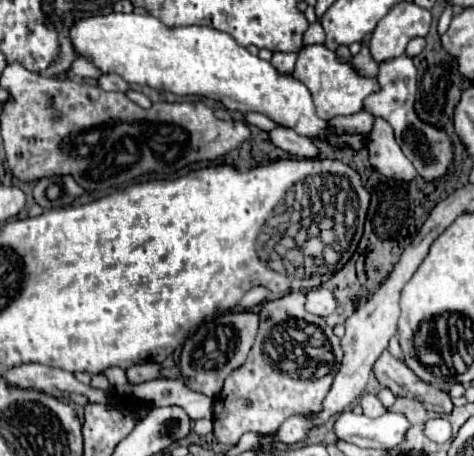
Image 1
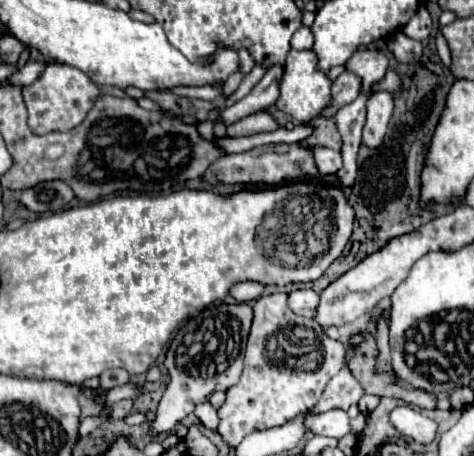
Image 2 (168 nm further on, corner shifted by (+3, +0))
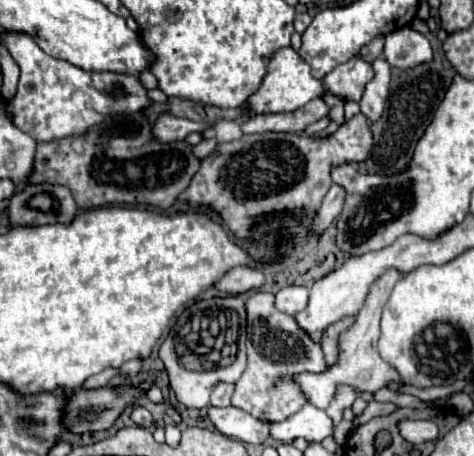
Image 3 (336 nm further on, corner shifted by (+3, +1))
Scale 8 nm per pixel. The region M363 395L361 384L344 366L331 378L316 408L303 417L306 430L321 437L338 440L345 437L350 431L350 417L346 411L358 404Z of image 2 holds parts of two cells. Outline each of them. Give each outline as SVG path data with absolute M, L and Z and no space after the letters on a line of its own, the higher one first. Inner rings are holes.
M344 366L335 377L331 378L312 412L322 413L331 409L348 411L351 405L358 404L363 395L361 384L358 384L357 379Z
M331 409L322 413L309 412L304 416L304 426L308 432L321 437L341 439L350 431L350 417L341 409Z

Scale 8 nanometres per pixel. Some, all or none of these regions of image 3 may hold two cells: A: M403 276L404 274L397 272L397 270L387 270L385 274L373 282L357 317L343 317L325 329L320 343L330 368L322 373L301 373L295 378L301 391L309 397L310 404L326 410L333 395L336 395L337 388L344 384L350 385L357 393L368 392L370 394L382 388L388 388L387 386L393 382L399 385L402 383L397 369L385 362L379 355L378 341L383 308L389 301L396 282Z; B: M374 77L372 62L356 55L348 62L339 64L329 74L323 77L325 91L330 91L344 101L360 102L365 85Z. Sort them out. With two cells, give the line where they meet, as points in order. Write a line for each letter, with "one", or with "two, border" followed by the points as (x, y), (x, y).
A: two, border (355, 317), (353, 323), (338, 337), (340, 354), (337, 357), (337, 361), (330, 366)
B: one

